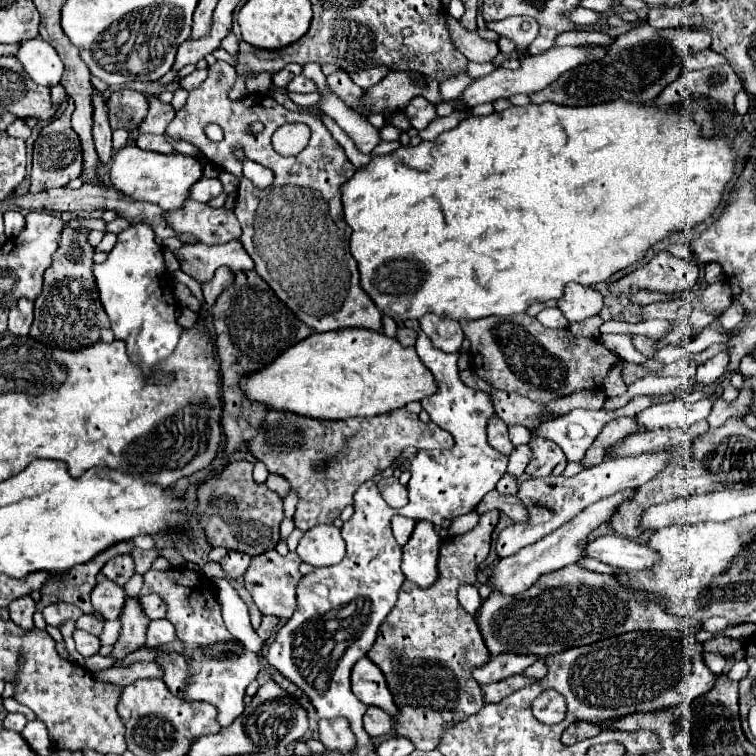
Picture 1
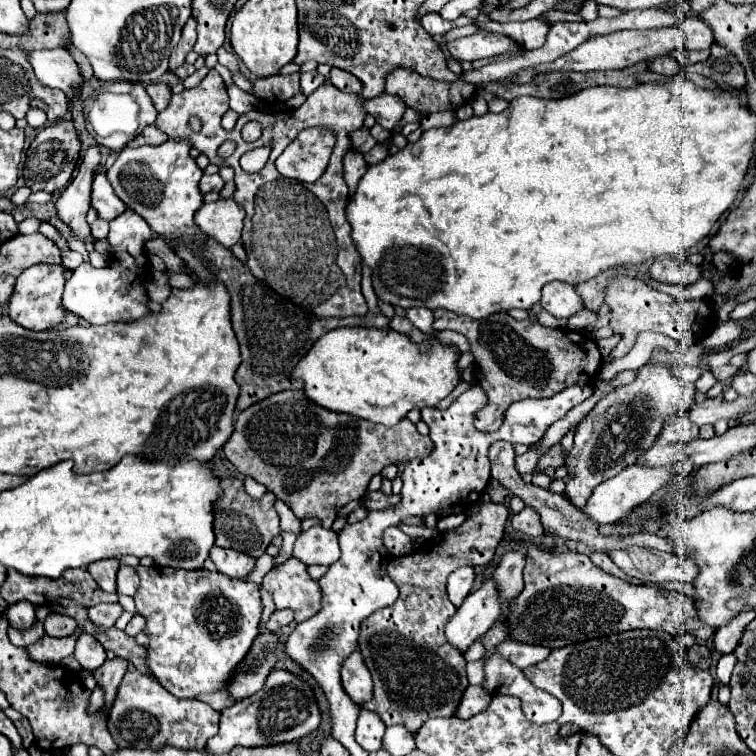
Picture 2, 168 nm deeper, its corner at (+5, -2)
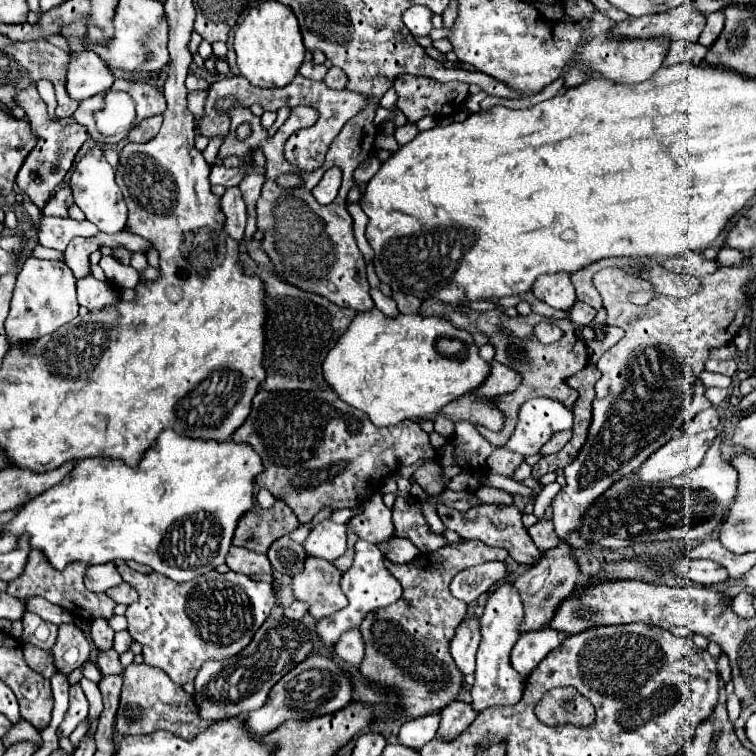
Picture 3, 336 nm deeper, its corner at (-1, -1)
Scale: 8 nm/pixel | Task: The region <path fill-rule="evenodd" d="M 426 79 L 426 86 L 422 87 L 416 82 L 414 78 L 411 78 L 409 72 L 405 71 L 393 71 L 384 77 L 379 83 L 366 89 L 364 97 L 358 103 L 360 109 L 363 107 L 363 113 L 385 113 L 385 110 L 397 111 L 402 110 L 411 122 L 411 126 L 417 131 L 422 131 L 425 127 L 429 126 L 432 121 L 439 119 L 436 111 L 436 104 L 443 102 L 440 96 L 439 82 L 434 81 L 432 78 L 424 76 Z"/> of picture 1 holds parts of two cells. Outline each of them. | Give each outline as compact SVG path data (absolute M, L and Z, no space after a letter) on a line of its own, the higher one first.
M393 71L384 77L379 83L366 89L364 97L358 103L363 113L385 113L385 110L397 111L407 107L411 99L422 96L430 103L440 104L443 102L440 96L439 82L424 76L426 86L422 87L411 78L409 72Z
M422 96L411 99L405 109L402 109L411 122L411 126L417 131L422 131L429 126L432 121L439 119L436 111L436 104L430 103Z

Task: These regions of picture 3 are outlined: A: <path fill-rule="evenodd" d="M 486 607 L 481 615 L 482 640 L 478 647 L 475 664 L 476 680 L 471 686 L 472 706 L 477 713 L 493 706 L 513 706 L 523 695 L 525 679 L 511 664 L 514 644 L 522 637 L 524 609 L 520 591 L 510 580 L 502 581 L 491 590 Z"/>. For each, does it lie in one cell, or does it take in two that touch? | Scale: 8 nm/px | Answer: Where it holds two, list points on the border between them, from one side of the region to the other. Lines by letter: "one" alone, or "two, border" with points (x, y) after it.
A: one

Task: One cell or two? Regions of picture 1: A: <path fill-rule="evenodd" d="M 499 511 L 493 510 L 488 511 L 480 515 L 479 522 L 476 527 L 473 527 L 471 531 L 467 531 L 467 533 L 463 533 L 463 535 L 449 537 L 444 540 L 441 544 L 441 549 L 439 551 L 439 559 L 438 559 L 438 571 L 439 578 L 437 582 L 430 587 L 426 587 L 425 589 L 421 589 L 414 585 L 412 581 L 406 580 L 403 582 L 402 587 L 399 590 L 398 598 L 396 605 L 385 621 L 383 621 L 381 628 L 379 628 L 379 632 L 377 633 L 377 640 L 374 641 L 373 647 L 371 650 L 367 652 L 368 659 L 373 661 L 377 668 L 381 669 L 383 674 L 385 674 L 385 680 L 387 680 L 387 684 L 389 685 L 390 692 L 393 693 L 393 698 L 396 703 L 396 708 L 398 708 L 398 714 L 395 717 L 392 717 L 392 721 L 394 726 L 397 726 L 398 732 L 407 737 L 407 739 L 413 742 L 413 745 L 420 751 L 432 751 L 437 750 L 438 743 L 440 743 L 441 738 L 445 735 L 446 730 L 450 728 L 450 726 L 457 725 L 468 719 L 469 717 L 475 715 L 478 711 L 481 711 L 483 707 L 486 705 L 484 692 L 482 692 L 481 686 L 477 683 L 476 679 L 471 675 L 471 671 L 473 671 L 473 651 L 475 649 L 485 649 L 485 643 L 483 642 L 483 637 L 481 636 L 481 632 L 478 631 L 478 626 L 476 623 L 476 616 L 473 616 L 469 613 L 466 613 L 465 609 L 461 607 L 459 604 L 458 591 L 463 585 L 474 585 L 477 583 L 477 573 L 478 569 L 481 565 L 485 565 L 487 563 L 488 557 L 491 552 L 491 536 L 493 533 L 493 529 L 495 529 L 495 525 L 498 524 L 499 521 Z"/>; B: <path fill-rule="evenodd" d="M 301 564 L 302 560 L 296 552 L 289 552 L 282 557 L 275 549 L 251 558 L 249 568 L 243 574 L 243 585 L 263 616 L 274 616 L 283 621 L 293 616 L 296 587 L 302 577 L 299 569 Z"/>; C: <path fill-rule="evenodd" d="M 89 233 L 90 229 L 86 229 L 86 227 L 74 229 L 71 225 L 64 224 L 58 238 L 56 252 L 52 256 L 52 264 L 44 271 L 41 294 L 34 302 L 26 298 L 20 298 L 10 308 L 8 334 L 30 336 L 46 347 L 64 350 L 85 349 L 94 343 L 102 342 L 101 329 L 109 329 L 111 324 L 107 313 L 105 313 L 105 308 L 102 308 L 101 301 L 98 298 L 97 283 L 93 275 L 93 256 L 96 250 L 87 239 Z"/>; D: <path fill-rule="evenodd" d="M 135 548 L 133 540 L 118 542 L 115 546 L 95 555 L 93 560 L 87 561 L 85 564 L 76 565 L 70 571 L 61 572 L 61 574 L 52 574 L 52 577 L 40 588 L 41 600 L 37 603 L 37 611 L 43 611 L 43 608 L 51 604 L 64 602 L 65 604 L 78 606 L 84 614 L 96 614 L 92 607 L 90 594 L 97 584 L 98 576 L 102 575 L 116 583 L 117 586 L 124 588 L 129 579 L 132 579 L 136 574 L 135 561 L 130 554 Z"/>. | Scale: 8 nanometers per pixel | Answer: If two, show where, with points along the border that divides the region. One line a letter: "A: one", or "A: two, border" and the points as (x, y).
A: one
B: one
C: two, border (34, 302), (33, 320), (29, 327), (28, 335)
D: two, border (129, 554), (122, 553), (113, 556), (100, 569), (100, 574)

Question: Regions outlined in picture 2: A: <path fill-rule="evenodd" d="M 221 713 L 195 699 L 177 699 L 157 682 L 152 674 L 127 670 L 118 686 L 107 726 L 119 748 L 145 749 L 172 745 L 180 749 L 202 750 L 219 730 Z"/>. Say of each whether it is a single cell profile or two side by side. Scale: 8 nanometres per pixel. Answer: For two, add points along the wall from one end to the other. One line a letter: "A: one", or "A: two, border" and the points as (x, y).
A: one

